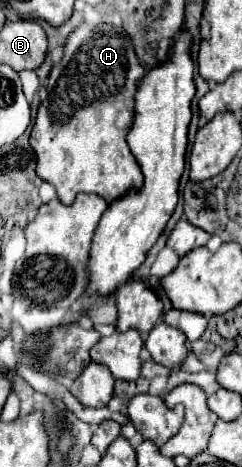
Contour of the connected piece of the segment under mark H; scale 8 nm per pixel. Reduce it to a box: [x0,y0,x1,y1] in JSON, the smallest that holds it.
[30,23,146,205]

